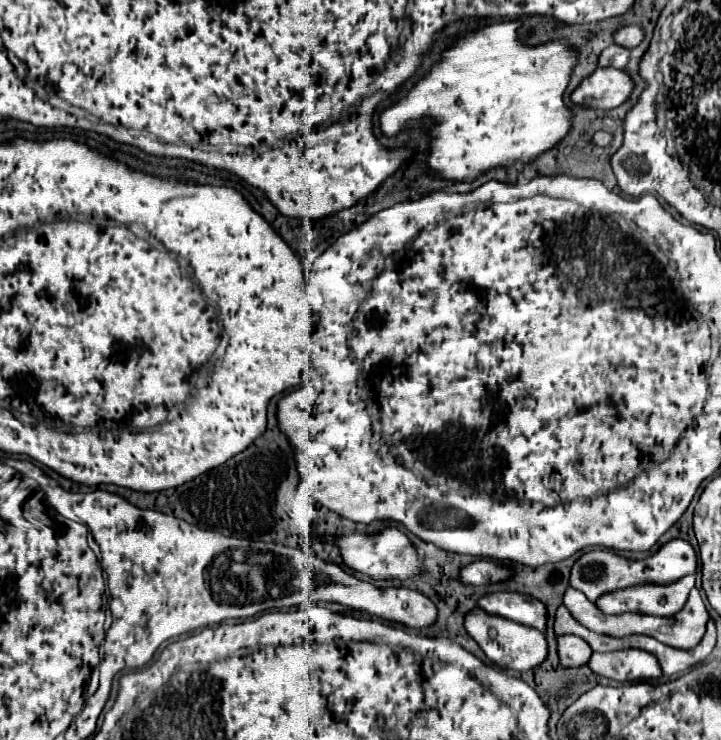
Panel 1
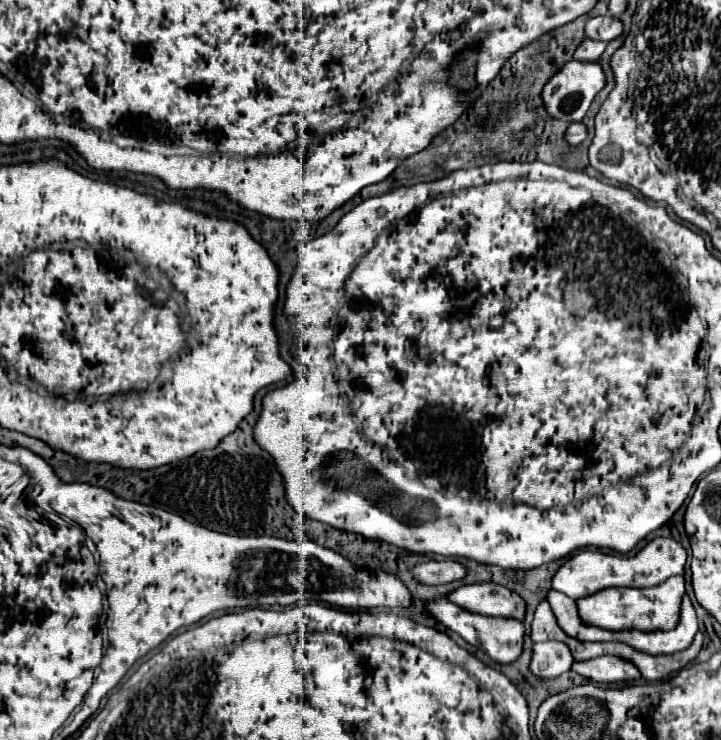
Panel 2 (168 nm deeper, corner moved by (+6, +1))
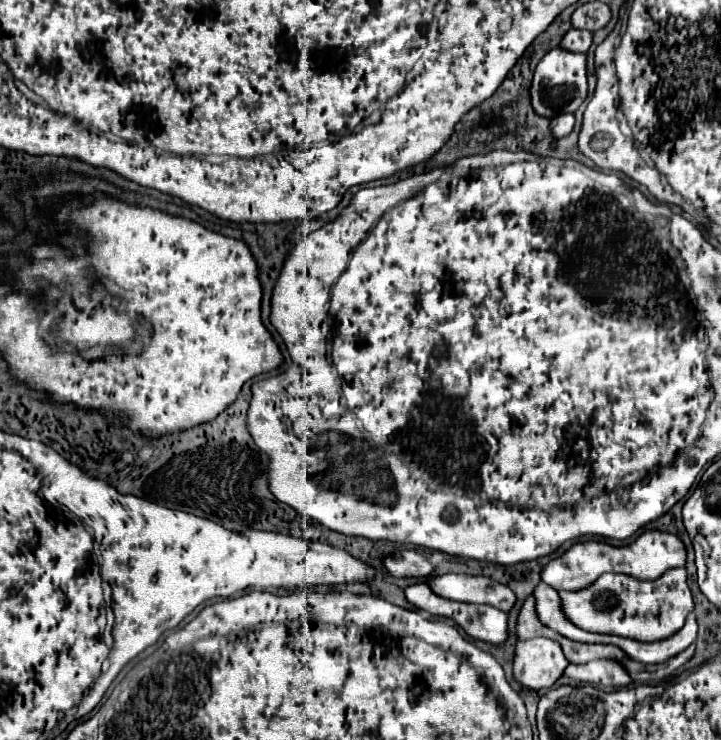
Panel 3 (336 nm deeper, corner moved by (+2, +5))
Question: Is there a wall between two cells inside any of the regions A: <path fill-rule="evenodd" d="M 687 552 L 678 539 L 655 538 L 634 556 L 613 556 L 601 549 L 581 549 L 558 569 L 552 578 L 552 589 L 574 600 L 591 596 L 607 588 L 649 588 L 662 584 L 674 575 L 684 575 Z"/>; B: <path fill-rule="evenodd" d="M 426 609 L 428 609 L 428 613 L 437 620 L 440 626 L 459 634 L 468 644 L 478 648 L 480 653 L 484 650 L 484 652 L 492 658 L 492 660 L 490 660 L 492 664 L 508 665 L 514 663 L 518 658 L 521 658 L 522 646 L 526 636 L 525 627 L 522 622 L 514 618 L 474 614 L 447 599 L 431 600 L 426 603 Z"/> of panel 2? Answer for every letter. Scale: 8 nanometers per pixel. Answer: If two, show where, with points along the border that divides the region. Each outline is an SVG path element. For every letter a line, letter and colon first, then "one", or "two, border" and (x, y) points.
A: one
B: one

